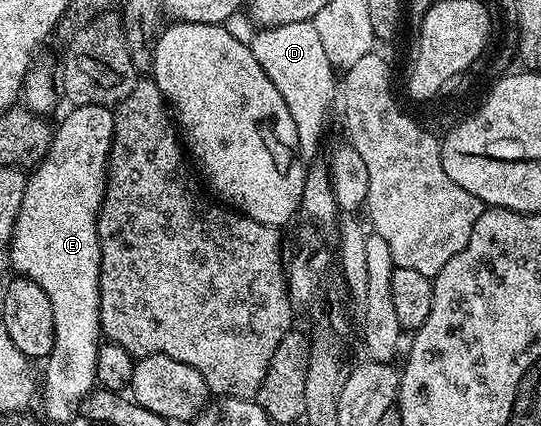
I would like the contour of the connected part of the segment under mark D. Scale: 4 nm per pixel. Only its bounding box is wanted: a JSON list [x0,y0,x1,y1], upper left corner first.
[250,21,336,165]

